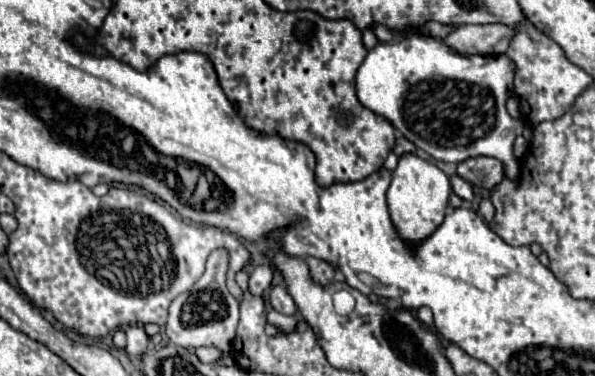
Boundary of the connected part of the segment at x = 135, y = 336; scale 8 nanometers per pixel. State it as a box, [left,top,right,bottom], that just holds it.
[126,325,148,357]

